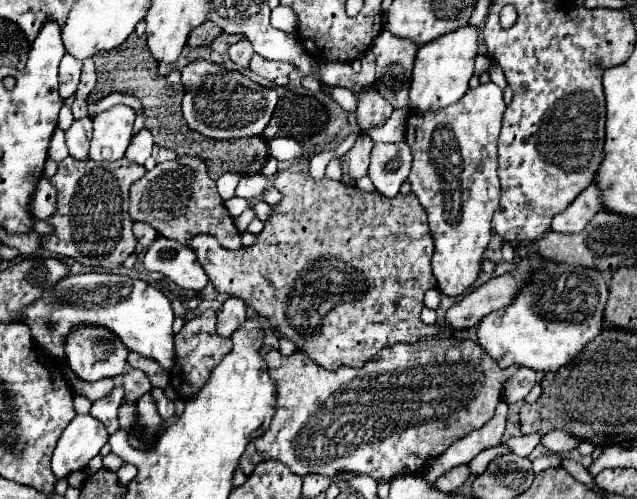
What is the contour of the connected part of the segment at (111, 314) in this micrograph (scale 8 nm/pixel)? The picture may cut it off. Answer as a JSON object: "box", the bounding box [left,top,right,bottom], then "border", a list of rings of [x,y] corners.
{"box":[17,272,175,372],"border":[[[97,272],[65,276],[57,286],[47,288],[39,300],[29,304],[17,320],[27,324],[33,340],[55,358],[65,360],[65,336],[69,336],[73,328],[93,324],[109,328],[129,350],[157,360],[167,372],[171,372],[175,360],[171,330],[173,310],[167,296],[151,284],[129,276]]]}

